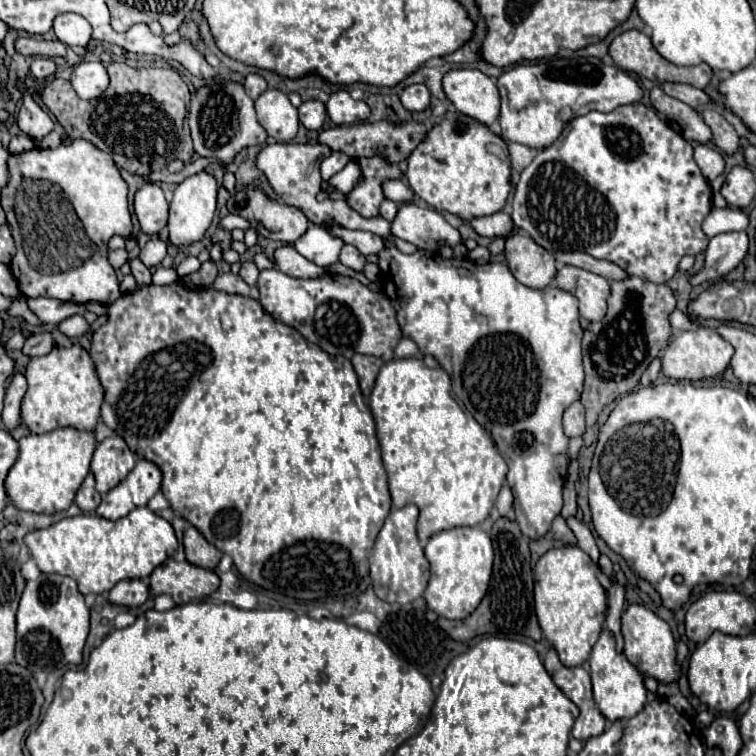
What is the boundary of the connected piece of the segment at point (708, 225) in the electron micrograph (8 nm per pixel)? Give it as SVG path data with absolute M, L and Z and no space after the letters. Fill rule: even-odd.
M712 208L703 221L703 231L711 239L725 231L745 231L749 227L749 217L740 210Z

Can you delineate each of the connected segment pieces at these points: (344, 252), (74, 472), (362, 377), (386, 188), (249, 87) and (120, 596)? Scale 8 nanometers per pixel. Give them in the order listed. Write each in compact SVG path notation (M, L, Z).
M343 245L341 249L341 255L339 255L339 261L355 271L361 271L363 265L365 265L365 255L361 255L353 245Z
M59 427L43 435L27 435L19 441L19 459L11 467L5 487L13 505L33 513L57 513L65 511L83 479L89 473L91 457L97 447L93 431L79 431L75 427Z
M357 353L353 359L351 359L355 371L357 371L357 377L359 377L359 385L361 385L361 391L363 391L363 397L369 399L369 393L375 385L375 379L377 379L377 373L383 365L383 361L379 357L371 357L371 355L361 355Z
M389 179L383 183L383 195L395 203L401 201L413 201L413 191L409 189L407 183L403 183L401 179Z
M249 73L245 79L245 91L251 99L257 99L267 89L267 81L259 73Z
M125 579L119 581L111 593L109 601L115 605L125 605L125 607L139 607L151 597L149 587L141 579Z

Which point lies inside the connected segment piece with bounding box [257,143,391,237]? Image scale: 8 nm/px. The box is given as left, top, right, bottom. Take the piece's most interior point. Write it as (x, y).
(292, 168)

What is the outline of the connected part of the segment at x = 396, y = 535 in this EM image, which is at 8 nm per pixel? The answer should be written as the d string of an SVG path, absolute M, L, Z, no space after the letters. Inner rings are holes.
M405 505L401 509L393 509L381 527L373 553L371 553L371 581L375 595L387 603L411 603L423 597L429 583L429 561L423 553L423 547L417 539L417 505Z

